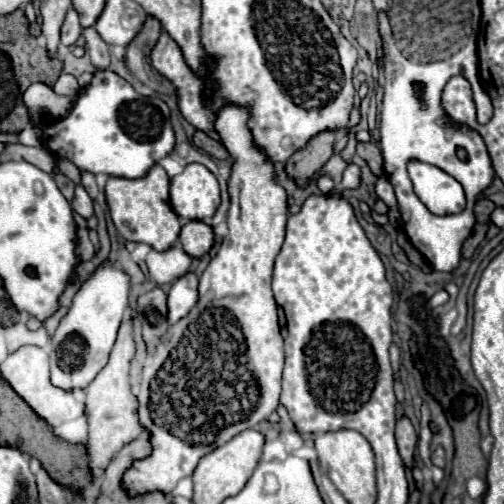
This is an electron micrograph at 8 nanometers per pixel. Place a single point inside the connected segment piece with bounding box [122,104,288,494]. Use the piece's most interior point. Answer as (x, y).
(217, 372)

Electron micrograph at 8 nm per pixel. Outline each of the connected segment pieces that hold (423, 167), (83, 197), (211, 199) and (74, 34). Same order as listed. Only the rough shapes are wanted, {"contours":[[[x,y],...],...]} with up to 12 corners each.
{"contours":[[[420,160],[408,164],[416,196],[432,214],[464,210],[450,174]],[[82,184],[74,190],[72,208],[82,216],[94,214],[92,198]],[[188,164],[170,182],[178,216],[212,218],[220,206],[216,176]],[[70,8],[62,26],[62,44],[76,44],[82,26],[78,12]]]}

